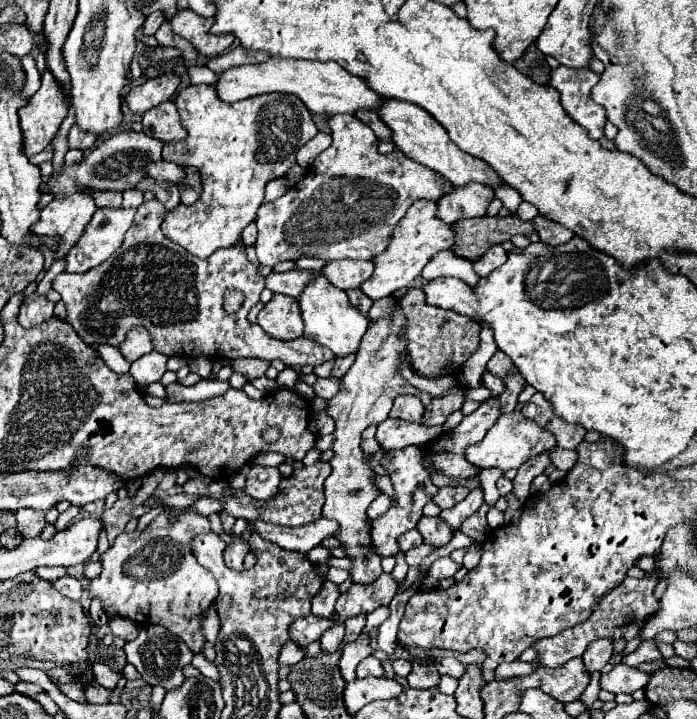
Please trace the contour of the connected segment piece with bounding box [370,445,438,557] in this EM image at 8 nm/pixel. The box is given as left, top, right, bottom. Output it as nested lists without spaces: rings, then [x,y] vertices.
[[[410,445],[406,449],[400,451],[388,451],[382,459],[380,465],[386,467],[390,471],[390,479],[396,491],[396,505],[392,505],[386,515],[378,517],[376,521],[372,521],[372,529],[370,529],[370,537],[372,537],[372,549],[380,555],[380,557],[390,557],[396,555],[398,543],[396,537],[402,535],[404,531],[410,531],[416,527],[416,523],[422,517],[422,507],[432,501],[432,497],[438,493],[438,487],[430,481],[430,475],[426,471],[426,467],[422,465],[422,445]]]

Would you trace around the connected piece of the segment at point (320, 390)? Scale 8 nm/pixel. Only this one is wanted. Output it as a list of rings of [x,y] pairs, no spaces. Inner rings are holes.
[[[318,379],[314,383],[314,395],[320,399],[332,399],[338,393],[338,379]]]

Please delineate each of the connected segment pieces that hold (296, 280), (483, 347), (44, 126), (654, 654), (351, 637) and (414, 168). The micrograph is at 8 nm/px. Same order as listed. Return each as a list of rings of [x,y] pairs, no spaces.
[[[288,271],[280,275],[268,275],[266,277],[266,287],[272,293],[282,293],[292,299],[298,299],[306,287],[306,283],[312,279],[312,271]]]
[[[478,321],[478,323],[480,323],[480,345],[456,373],[458,381],[468,389],[470,387],[480,387],[480,377],[482,377],[482,373],[486,369],[486,363],[498,351],[498,347],[494,343],[492,329],[482,321]]]
[[[46,69],[42,87],[32,95],[30,103],[18,109],[22,129],[22,151],[32,157],[40,153],[56,135],[60,123],[68,113],[70,101],[58,87],[58,81]]]
[[[644,641],[634,652],[625,656],[622,663],[630,667],[636,667],[641,663],[646,663],[646,661],[658,661],[660,663],[660,659],[662,659],[662,655],[660,655],[656,643],[654,641]]]
[[[356,615],[356,617],[350,617],[344,621],[346,625],[346,635],[344,635],[344,643],[352,643],[356,641],[356,637],[360,635],[360,631],[364,629],[366,625],[366,615]]]
[[[354,115],[328,117],[332,145],[320,153],[300,183],[296,183],[284,197],[264,203],[258,211],[258,241],[256,255],[262,265],[274,267],[280,261],[296,261],[302,255],[318,257],[324,261],[334,259],[374,259],[386,249],[396,223],[406,215],[408,207],[416,199],[438,201],[444,195],[444,183],[438,173],[412,161],[402,151],[394,149],[390,155],[378,153],[378,139],[370,127],[366,127]]]

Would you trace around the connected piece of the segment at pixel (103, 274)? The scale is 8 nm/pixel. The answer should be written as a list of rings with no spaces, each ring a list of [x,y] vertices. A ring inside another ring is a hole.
[[[158,199],[144,201],[136,209],[134,223],[126,231],[122,245],[110,259],[106,259],[106,263],[94,267],[94,271],[88,271],[86,275],[60,273],[52,281],[52,289],[62,295],[66,305],[66,323],[72,325],[84,343],[118,347],[130,327],[146,327],[154,339],[154,349],[160,353],[170,351],[164,353],[168,357],[258,357],[264,361],[280,359],[290,367],[316,367],[334,359],[334,353],[306,337],[278,343],[256,323],[248,323],[246,315],[260,301],[264,277],[248,261],[246,249],[234,245],[216,251],[210,259],[194,257],[184,247],[164,237],[160,229],[164,215],[166,209]],[[226,289],[244,293],[244,305],[234,315],[226,315],[222,307]],[[182,313],[190,319],[184,319]]]

